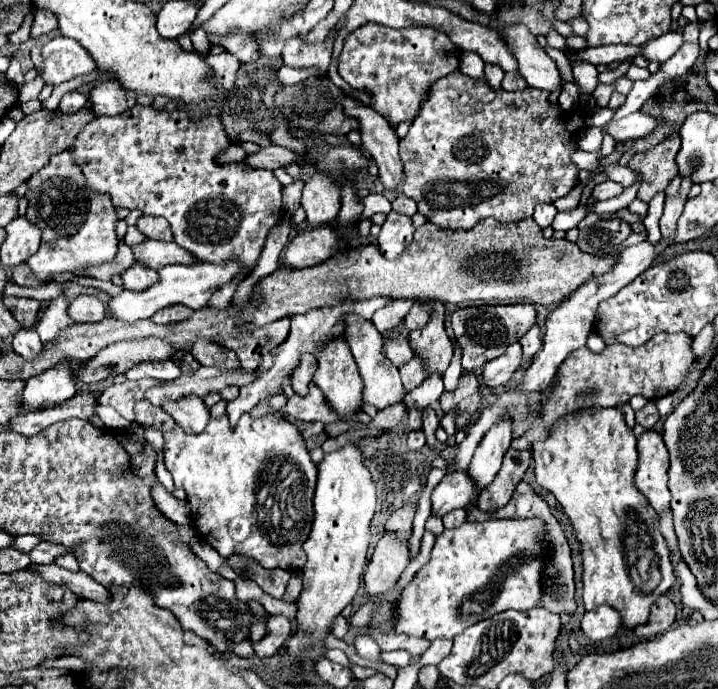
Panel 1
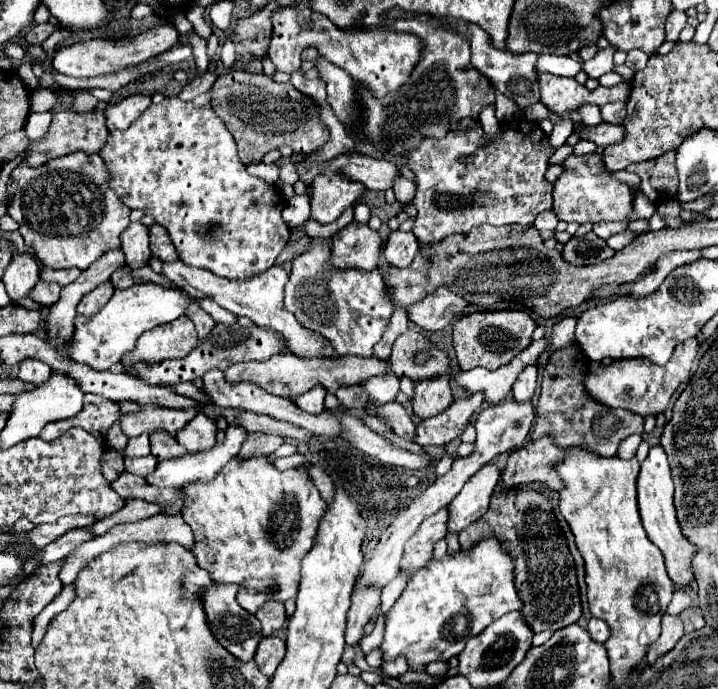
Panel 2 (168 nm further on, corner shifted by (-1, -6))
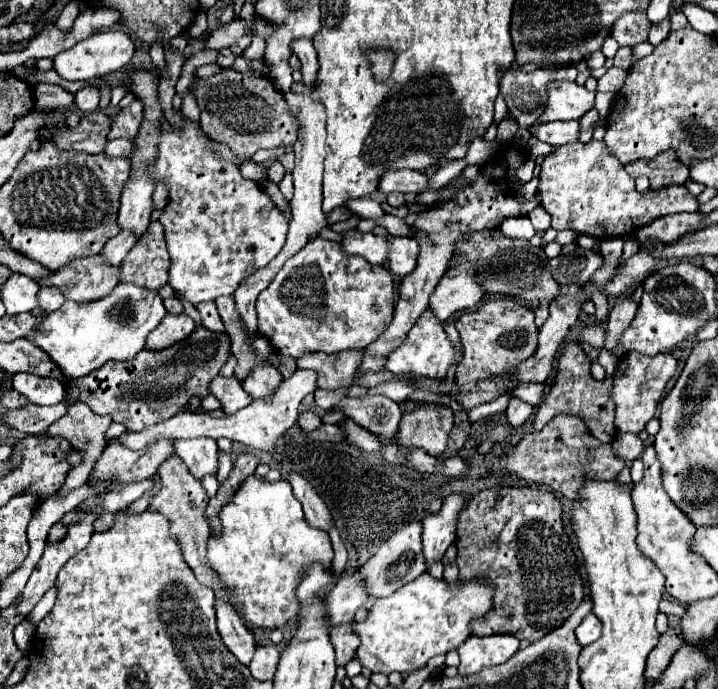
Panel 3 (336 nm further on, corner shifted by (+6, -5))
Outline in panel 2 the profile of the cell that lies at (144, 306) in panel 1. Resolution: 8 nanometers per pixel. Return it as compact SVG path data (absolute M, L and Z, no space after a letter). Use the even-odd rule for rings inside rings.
M140 282L130 288L116 288L108 304L92 318L78 316L74 322L72 338L72 358L80 364L86 364L94 370L108 370L120 362L122 354L132 350L138 336L154 326L172 322L178 316L186 314L188 306L194 302L190 294L180 286L162 286L152 282Z

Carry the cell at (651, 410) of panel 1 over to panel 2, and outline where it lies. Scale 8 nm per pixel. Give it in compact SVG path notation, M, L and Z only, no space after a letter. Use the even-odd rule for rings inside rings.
M572 344L564 350L552 354L548 366L544 368L542 392L536 408L536 426L530 434L530 440L536 442L542 436L550 436L558 448L582 446L588 444L590 450L596 450L604 456L614 456L620 442L630 434L644 434L644 418L640 414L632 414L628 410L612 410L608 406L600 406L600 402L592 402L588 394L584 394L582 374L586 370L588 358L578 344Z

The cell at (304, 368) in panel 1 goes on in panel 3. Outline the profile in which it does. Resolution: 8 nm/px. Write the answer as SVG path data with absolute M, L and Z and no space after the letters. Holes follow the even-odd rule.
M305 411L305 413L301 413L301 417L299 417L297 423L299 423L299 427L301 427L305 433L311 433L311 431L315 431L315 429L321 427L321 417L315 415L313 411Z

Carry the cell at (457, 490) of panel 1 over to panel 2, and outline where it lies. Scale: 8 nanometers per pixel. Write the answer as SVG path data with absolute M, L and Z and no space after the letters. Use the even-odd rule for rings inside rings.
M440 508L436 514L428 516L420 524L416 534L408 540L400 568L410 570L410 576L412 576L420 566L424 566L424 562L432 558L432 548L436 540L444 538L448 532L446 522L448 522L448 508Z

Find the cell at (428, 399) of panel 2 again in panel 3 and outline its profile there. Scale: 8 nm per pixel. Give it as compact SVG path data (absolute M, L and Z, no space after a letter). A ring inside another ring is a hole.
M421 405L403 415L399 423L397 443L405 451L423 449L439 457L447 449L447 439L453 427L453 411L443 405Z

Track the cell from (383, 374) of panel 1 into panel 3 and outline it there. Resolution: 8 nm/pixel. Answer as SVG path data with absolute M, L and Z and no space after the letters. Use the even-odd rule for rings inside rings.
M317 237L281 267L275 281L257 297L255 309L259 321L257 331L269 339L279 355L297 361L305 353L339 353L365 347L377 339L393 319L395 285L391 273L383 265L371 265L361 255L347 255L339 243Z

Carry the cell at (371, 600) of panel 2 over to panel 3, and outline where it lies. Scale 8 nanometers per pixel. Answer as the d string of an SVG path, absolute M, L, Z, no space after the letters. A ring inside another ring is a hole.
M351 623L347 625L337 625L329 631L329 639L335 647L335 653L337 653L337 665L339 667L345 667L353 657L355 657L355 651L357 651L357 637L353 637L353 631L351 631Z

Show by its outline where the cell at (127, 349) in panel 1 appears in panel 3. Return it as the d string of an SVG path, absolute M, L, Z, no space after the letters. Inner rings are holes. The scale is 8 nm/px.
M181 313L181 315L165 315L161 325L153 333L149 333L145 347L153 349L153 351L165 349L165 347L189 337L193 333L193 329L195 329L195 323L185 313Z

